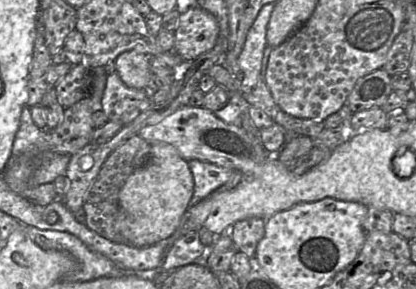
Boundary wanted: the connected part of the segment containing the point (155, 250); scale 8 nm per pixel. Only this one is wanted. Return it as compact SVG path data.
M55 199L46 205L46 212L55 212L59 219L55 230L68 232L79 238L90 250L100 253L124 270L147 271L160 269L166 252L167 243L172 236L151 246L136 248L122 243L112 242L93 230L86 224L76 221L72 213L61 199Z

